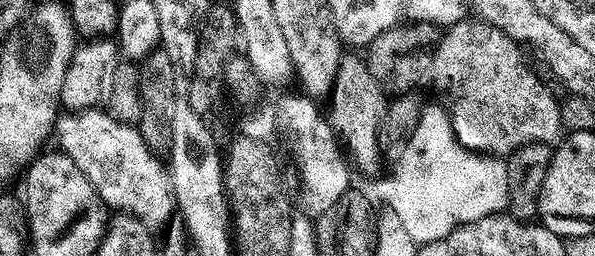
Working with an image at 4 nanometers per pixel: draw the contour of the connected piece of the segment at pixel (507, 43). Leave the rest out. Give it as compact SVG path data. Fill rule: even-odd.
M465 21L462 23L453 23L441 34L440 42L436 44L436 52L432 55L431 78L436 78L436 83L442 90L448 94L448 99L452 102L450 114L452 116L453 127L456 130L456 139L469 150L475 150L482 153L491 153L496 157L504 157L516 150L523 143L546 143L555 144L561 138L562 128L560 125L560 105L557 96L552 96L552 91L528 68L528 63L524 60L521 44L511 39L506 33L502 33L497 27L492 27L489 23L479 21Z

